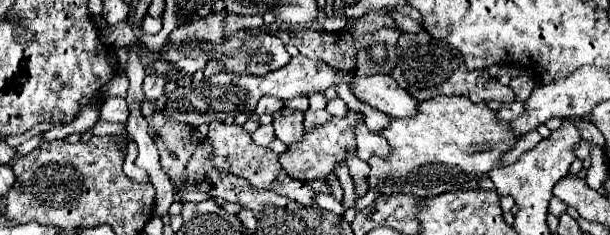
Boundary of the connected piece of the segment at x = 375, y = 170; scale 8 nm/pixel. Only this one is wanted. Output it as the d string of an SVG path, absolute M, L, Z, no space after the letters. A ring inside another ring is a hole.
M437 96L433 100L425 100L417 104L417 114L411 118L393 118L387 128L379 132L389 144L389 156L371 156L367 160L371 172L367 178L369 190L379 192L383 196L389 194L413 194L417 198L437 196L449 190L471 190L477 188L477 176L487 174L491 168L499 166L501 156L513 148L515 136L507 122L497 122L495 110L487 104L473 104L469 98L455 98L455 96ZM471 146L481 146L483 150L471 154Z

